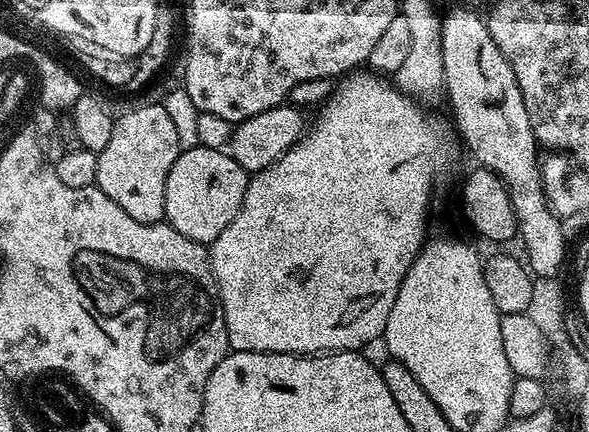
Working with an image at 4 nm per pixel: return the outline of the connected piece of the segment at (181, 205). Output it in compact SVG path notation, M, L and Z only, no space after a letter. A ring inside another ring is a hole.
M201 146L183 149L174 166L170 166L170 178L166 178L164 220L178 230L178 234L186 234L186 238L210 246L218 234L234 222L249 179L249 173L244 172L227 151Z

